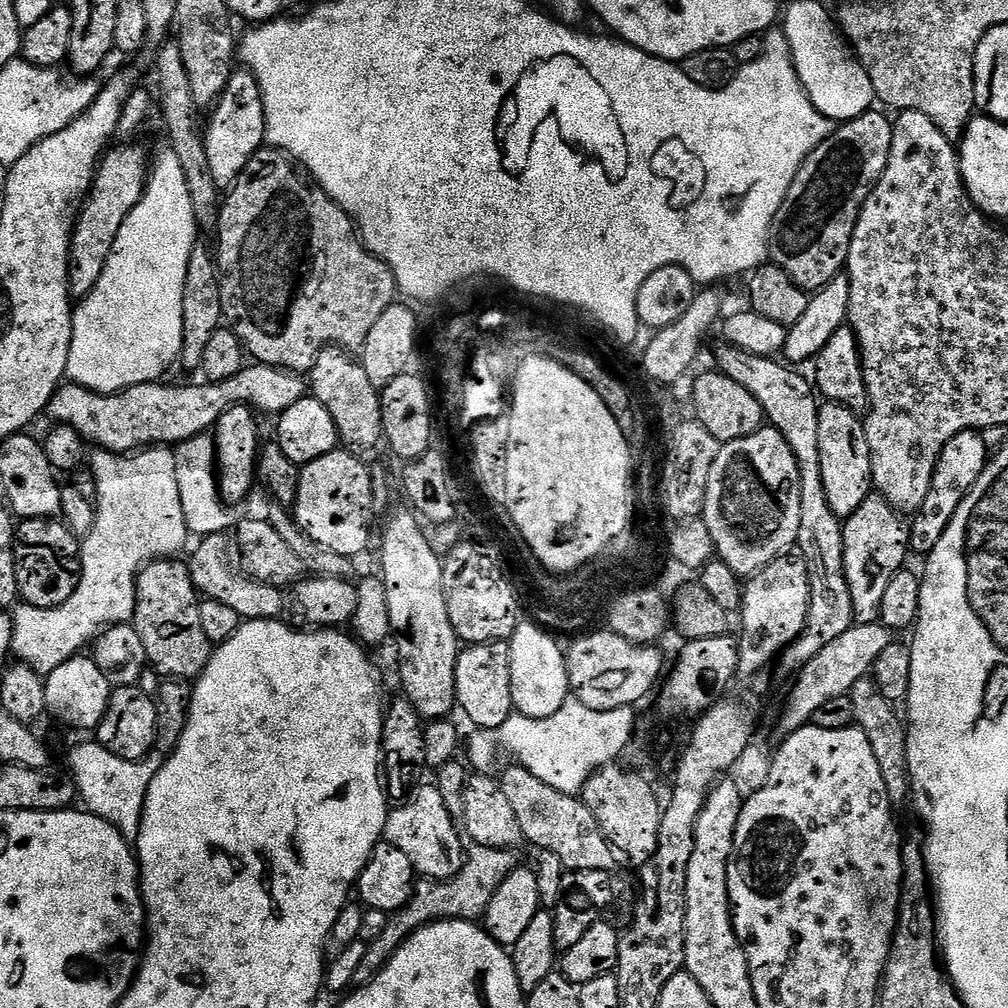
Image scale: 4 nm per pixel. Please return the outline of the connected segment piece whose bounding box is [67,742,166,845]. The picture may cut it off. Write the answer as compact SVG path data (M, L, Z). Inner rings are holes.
M99 742L80 744L68 756L68 768L72 781L76 784L79 799L84 800L83 807L98 818L110 822L122 834L126 843L135 845L146 802L146 790L150 790L150 782L154 782L154 774L164 765L166 756L155 750L142 757L141 760L118 758L118 754L110 754L106 746Z

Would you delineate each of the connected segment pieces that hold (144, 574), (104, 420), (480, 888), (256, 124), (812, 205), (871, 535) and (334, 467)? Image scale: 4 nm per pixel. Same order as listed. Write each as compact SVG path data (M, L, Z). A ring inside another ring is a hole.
M180 558L153 560L141 568L136 576L136 609L131 623L138 630L138 638L142 638L142 646L146 650L146 658L151 671L156 671L160 678L171 678L185 682L195 681L204 673L214 646L210 638L206 638L202 630L200 617L201 595L197 592L194 582L190 578L187 563Z
M259 362L249 363L247 366L245 366L244 369L242 369L241 372L239 372L238 374L234 374L234 378L231 380L230 384L229 384L229 381L226 381L226 380L223 380L222 382L199 382L199 383L200 384L188 384L188 385L185 386L185 388L179 388L179 386L176 385L176 384L132 384L132 385L129 386L129 388L122 389L121 392L119 392L119 390L113 390L113 391L107 393L107 392L91 392L91 390L89 390L88 388L82 387L81 384L73 384L71 382L68 382L68 383L65 383L63 386L61 386L61 387L56 389L56 393L54 393L54 395L52 396L52 401L48 403L46 412L47 412L47 415L50 414L50 415L53 416L53 418L54 418L53 421L55 421L56 424L65 424L66 426L70 426L74 430L78 430L78 434L82 434L84 436L84 438L85 438L85 441L87 441L87 443L89 445L95 446L97 449L103 450L105 452L118 452L118 453L121 453L121 454L132 454L132 453L135 453L137 450L143 450L145 448L151 448L153 446L177 446L177 445L180 445L181 443L183 443L184 440L192 439L196 435L202 435L204 433L211 433L213 431L213 429L215 429L216 423L218 423L219 420L222 418L222 414L226 414L226 410L230 406L230 400L231 400L232 404L246 404L246 405L249 405L253 409L255 409L255 411L257 413L260 413L260 414L263 414L263 412L273 412L273 414L279 414L281 412L285 412L286 410L290 410L290 406L294 406L294 402L298 402L299 400L305 399L305 396L306 396L306 380L305 380L305 377L303 375L301 375L301 373L299 373L299 372L290 372L286 368L275 368L274 366L270 366L269 364L262 364L262 363L259 363ZM227 388L232 388L232 398L230 398L230 400L227 400L226 397L220 396L216 400L216 392L224 392L224 391L227 390Z
M473 843L467 849L466 859L462 870L448 880L417 879L412 886L412 896L397 912L391 913L386 922L386 930L378 934L378 938L367 941L368 949L358 966L358 974L354 974L353 985L363 986L369 984L383 968L385 962L400 949L402 942L414 934L425 924L438 920L470 920L479 921L484 915L486 906L490 906L490 898L494 898L494 890L502 886L502 882L510 875L512 869L517 867L511 851L502 848L487 848Z
M247 70L233 71L226 90L218 98L215 108L211 109L206 127L203 129L206 158L210 162L210 174L222 190L227 190L236 183L236 179L246 170L250 158L255 152L265 147L266 110L264 95L254 78Z
M869 110L858 118L843 121L804 159L772 223L768 235L768 260L779 264L792 281L809 294L826 286L845 271L854 226L858 222L862 206L872 192L872 187L879 182L881 174L886 170L892 145L893 121L887 120L883 111L876 111Z
M873 494L854 510L844 521L844 573L850 586L850 602L852 603L852 618L857 624L874 624L879 621L882 610L882 597L886 594L886 586L890 586L890 578L905 567L907 556L910 556L908 543L909 525L905 517L886 502L886 498Z
M337 450L318 458L300 468L298 498L294 505L294 515L298 526L310 538L339 553L353 558L368 548L368 523L374 519L372 510L372 473L369 465L359 460L352 450Z

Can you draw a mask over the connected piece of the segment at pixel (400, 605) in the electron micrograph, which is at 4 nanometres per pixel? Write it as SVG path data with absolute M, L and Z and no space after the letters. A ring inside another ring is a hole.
M405 506L400 508L388 521L384 524L384 533L380 536L380 569L379 575L383 577L386 588L387 609L390 612L390 626L392 627L391 635L396 640L396 660L400 663L400 684L404 687L402 692L403 699L410 701L414 706L414 710L420 715L420 719L425 722L434 720L443 720L451 717L454 709L457 707L456 702L456 667L458 666L458 658L462 651L462 642L458 638L458 634L454 634L454 625L450 623L450 613L446 610L446 590L442 586L442 570L444 569L444 561L441 553L436 553L432 549L432 544L428 541L426 533L420 529L421 521L411 507Z

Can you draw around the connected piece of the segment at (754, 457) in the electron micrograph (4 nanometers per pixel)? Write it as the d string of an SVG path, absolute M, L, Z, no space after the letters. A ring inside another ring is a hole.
M762 426L757 432L750 434L746 438L738 438L737 440L729 440L721 443L718 458L714 458L714 466L710 466L710 478L706 482L702 518L706 522L706 530L710 530L710 538L714 538L714 546L716 547L715 555L722 562L726 562L726 566L730 568L737 578L751 578L755 576L767 564L774 562L779 556L785 555L791 549L788 547L793 547L796 544L796 539L798 538L798 522L802 519L802 498L800 497L798 462L790 450L790 446L786 446L786 438L782 438L782 434L778 429L771 426Z

